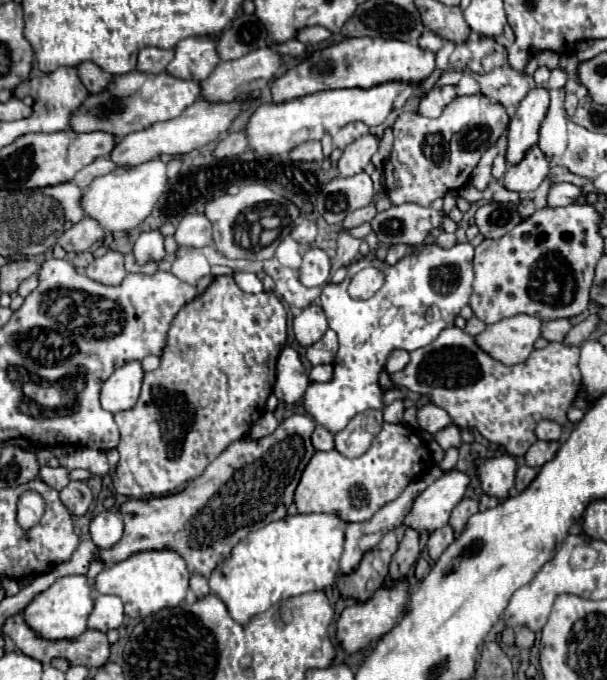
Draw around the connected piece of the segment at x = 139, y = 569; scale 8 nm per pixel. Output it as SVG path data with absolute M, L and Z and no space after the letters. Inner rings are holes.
M148 550L148 552L136 552L130 558L104 568L96 580L94 588L100 594L114 594L122 600L124 612L130 618L144 618L150 614L160 612L162 608L174 608L178 606L188 592L188 580L190 572L184 564L184 560L172 552L172 550Z

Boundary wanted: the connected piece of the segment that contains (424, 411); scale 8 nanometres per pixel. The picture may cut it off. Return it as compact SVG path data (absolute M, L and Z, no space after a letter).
M424 404L422 408L418 408L418 428L420 430L426 430L430 434L436 434L438 430L446 428L450 422L452 420L450 420L448 412L444 412L436 404Z

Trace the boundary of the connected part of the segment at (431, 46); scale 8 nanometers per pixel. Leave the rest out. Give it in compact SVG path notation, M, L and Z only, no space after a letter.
M424 32L420 36L420 46L428 48L432 52L438 52L442 48L442 44L444 44L444 40L440 40L440 36L436 36L436 32Z

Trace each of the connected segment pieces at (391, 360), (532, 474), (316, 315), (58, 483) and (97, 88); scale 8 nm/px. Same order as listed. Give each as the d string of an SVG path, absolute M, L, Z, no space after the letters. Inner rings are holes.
M396 350L396 352L392 352L390 356L388 356L388 362L386 362L386 372L398 372L398 370L402 370L406 364L408 364L408 360L410 360L410 354L408 352L404 352L404 350Z
M520 466L518 472L516 472L514 490L516 490L516 492L522 492L534 478L536 478L536 470L534 470L534 468L530 468L530 466Z
M312 304L312 306L304 308L302 314L294 318L294 334L296 334L296 340L304 348L318 342L324 336L326 330L328 330L326 314L318 304Z
M44 466L44 468L40 468L38 478L44 480L48 486L52 486L52 488L56 488L56 490L62 490L62 488L70 482L70 480L68 480L68 470L62 468L62 466L58 466L58 468L48 468L48 466Z
M84 62L76 66L80 82L88 88L88 92L102 92L106 88L106 84L110 82L110 74L106 74L104 70L100 70L94 62Z

